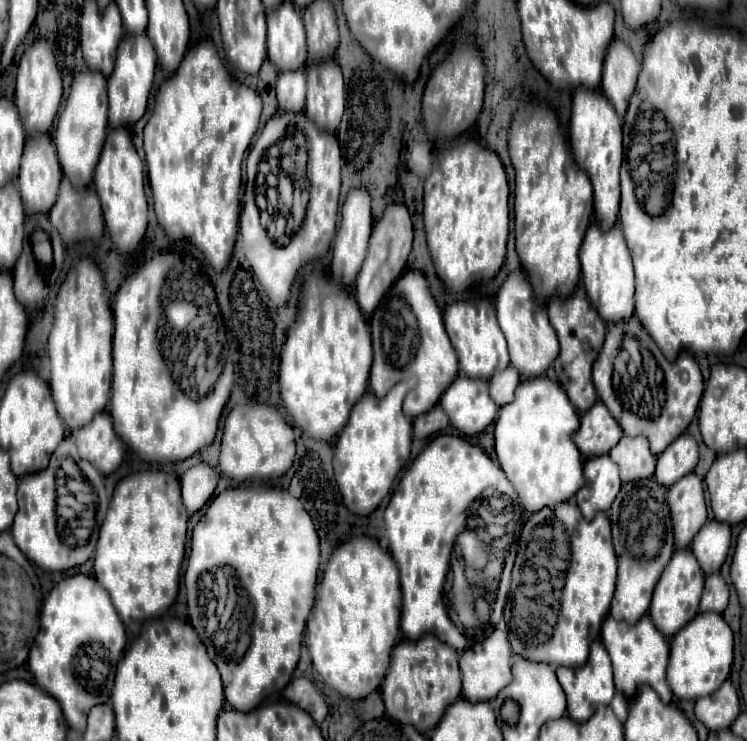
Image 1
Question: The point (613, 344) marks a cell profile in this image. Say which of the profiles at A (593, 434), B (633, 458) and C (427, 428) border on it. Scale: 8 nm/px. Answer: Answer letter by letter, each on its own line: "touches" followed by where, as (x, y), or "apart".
A: touches (612, 415)
B: touches (646, 438)
C: apart

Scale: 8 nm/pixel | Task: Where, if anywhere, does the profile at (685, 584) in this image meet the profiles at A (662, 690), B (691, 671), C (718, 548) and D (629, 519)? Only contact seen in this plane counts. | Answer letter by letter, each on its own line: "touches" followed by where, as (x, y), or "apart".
A: touches (656, 627)
B: touches (684, 625)
C: touches (697, 561)
D: touches (657, 581)

